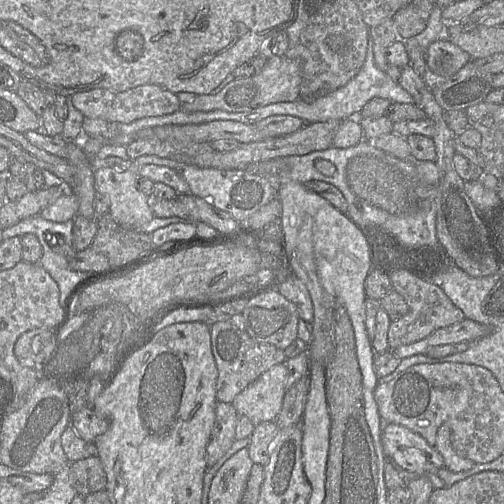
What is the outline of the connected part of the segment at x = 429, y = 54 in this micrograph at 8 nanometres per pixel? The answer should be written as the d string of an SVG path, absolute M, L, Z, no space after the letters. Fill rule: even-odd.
M445 37L431 43L425 51L428 69L445 79L451 78L471 59L469 53Z

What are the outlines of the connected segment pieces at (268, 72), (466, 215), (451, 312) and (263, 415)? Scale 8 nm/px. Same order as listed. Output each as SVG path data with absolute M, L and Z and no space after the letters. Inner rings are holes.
M277 55L267 59L264 67L255 75L235 78L214 95L197 95L192 102L181 103L184 112L223 110L226 112L249 112L277 102L292 102L300 98L302 79L301 65L285 55Z
M426 89L421 101L421 108L427 117L434 122L432 139L436 147L436 165L440 172L438 187L441 197L436 213L436 233L439 243L443 246L454 265L472 277L486 277L497 273L500 267L496 263L487 243L485 226L469 196L466 194L465 181L457 173L453 157L455 142L458 136L449 128L444 119L444 110L437 103L433 91Z
M405 270L395 271L389 277L393 289L405 299L409 307L404 316L397 320L391 320L387 334L390 350L420 341L440 328L448 327L465 319L463 311L456 307L444 291L430 280L419 278Z
M285 363L264 372L233 400L238 415L248 417L255 425L274 421L283 405L287 375Z

